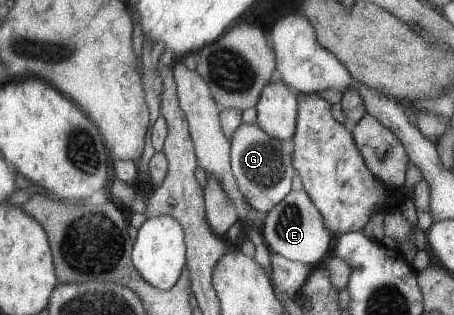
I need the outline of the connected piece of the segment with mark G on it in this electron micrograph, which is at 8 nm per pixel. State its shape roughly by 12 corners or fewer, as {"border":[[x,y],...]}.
{"border":[[256,123],[232,133],[230,168],[264,214],[291,192],[292,137]]}

